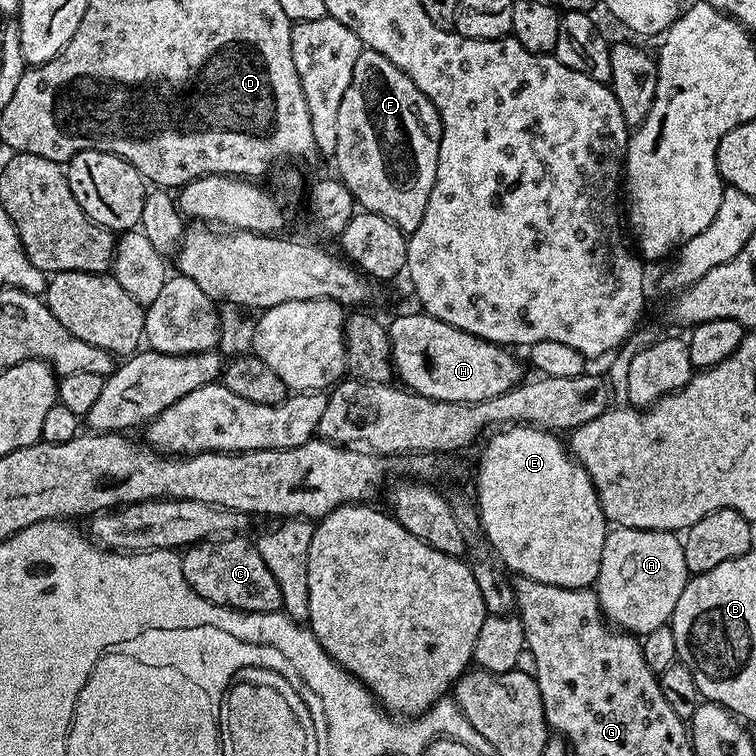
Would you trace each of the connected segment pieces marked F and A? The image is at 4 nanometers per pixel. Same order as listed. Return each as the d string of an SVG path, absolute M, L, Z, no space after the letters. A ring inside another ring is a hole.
M371 50L360 51L354 78L350 78L342 106L338 106L338 146L334 157L340 171L338 179L350 190L357 205L365 212L382 214L406 234L418 230L422 214L426 214L426 202L430 202L430 190L434 190L439 149L440 115L430 98L390 58Z
M613 527L604 539L602 566L598 570L594 591L605 620L613 628L643 638L671 621L674 606L678 606L678 597L682 595L682 590L686 590L689 579L684 542L677 533Z

